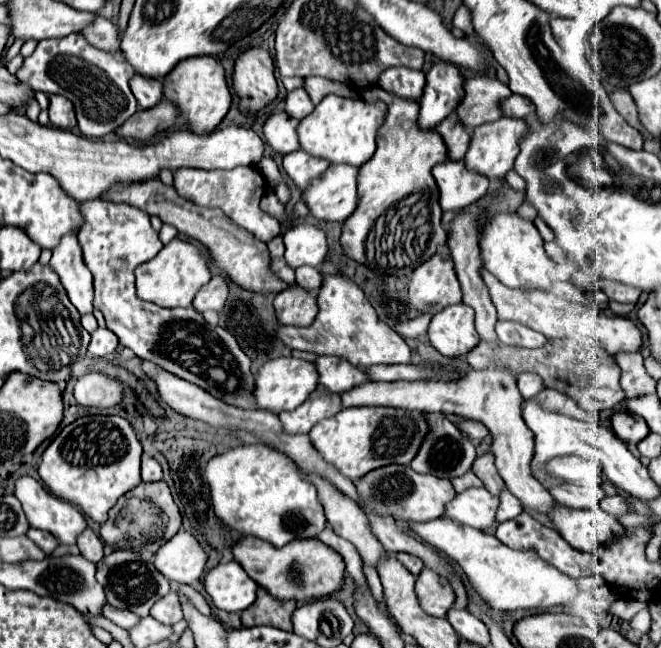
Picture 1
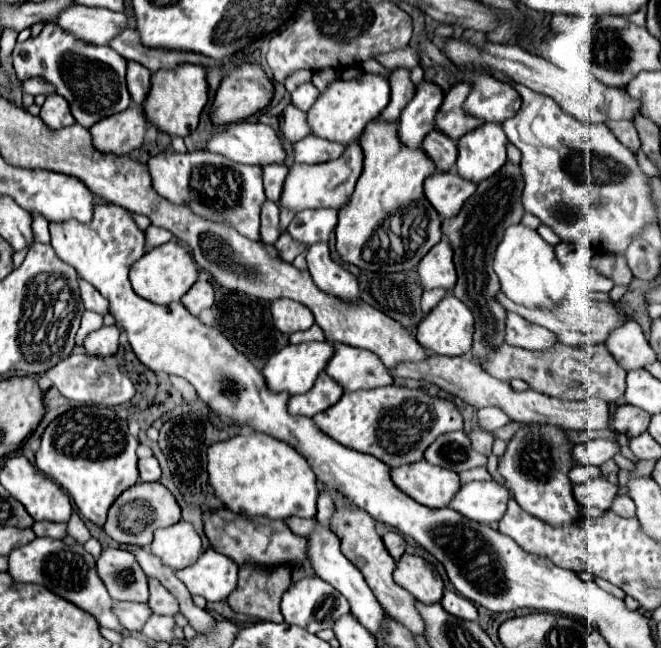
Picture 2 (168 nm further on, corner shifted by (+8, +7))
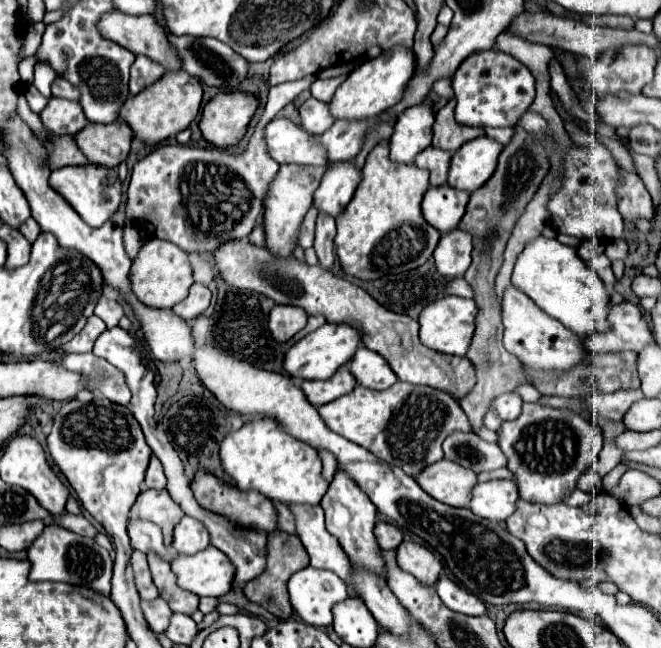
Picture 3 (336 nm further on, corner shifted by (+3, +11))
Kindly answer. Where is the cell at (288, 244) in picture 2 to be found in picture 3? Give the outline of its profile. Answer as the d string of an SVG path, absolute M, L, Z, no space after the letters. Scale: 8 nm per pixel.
M314 206L306 212L306 218L304 218L304 222L302 222L302 230L300 230L300 246L302 246L302 248L310 248L310 246L312 246L316 214L318 214L318 210L316 210Z

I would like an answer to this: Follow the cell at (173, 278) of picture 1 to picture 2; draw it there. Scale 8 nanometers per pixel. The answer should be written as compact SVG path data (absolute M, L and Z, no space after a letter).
M173 240L153 248L145 256L141 256L129 270L129 280L131 280L135 294L139 294L141 298L155 302L155 304L171 304L171 302L181 300L183 294L195 284L197 276L199 276L199 272L197 272L195 260L181 244L177 244Z

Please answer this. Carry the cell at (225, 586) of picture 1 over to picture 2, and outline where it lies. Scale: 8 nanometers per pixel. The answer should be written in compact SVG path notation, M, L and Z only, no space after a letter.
M209 548L193 566L179 570L177 578L191 594L199 594L209 602L221 602L237 588L237 574L239 566L235 562Z

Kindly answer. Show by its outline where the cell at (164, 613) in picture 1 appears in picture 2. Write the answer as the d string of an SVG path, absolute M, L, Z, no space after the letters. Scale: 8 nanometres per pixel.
M149 580L149 608L153 614L167 614L167 616L175 616L179 612L179 604L177 600L159 584L159 580Z

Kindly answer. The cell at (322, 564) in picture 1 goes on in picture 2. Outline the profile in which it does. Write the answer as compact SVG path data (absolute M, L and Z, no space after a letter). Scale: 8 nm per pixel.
M227 510L203 512L205 534L211 542L211 548L227 554L237 566L245 562L277 568L287 562L299 564L307 560L307 538L295 536L287 524L279 524L279 520L247 520L247 516L235 516Z

